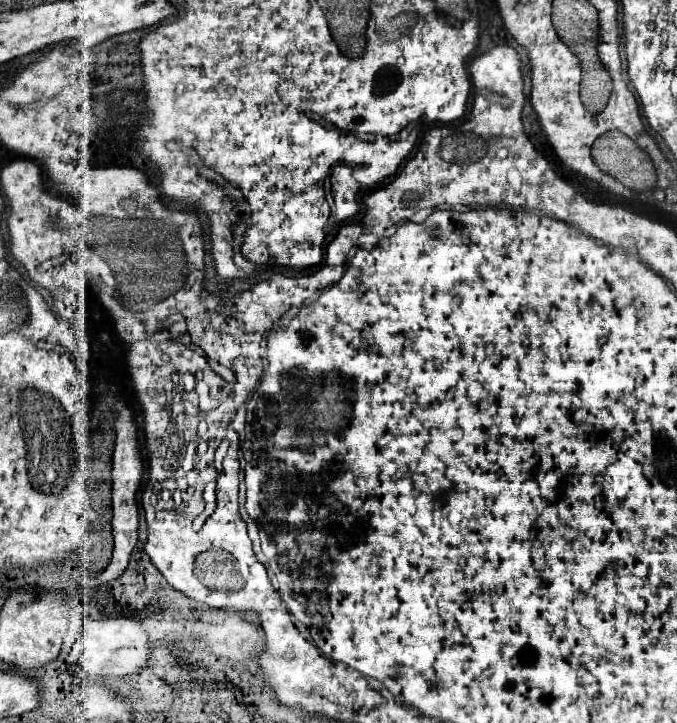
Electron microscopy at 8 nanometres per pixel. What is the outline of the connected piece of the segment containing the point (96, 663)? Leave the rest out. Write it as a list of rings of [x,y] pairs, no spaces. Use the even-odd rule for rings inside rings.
[[[108,618],[108,620],[90,620],[82,632],[82,644],[84,652],[78,660],[78,666],[90,676],[90,678],[108,678],[108,676],[126,676],[134,674],[138,668],[142,668],[150,656],[146,632],[144,628],[130,620],[130,618]],[[122,634],[124,634],[124,652],[122,652]]]

